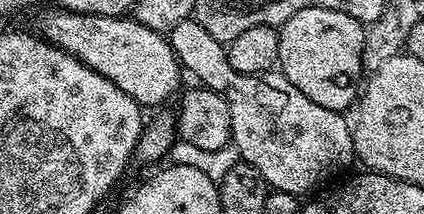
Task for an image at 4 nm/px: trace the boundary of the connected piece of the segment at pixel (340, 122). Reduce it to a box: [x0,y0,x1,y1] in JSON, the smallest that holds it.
[168,17,356,197]

